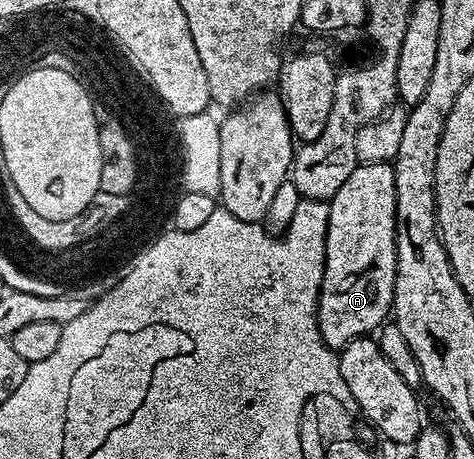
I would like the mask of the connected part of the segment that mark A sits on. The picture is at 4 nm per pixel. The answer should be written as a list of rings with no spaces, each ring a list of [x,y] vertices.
[[[360,162],[349,173],[345,185],[329,201],[329,225],[325,237],[325,265],[319,286],[317,321],[325,345],[332,349],[348,347],[355,339],[378,332],[383,319],[392,314],[391,302],[395,296],[395,210],[397,191],[395,169],[391,163]]]

